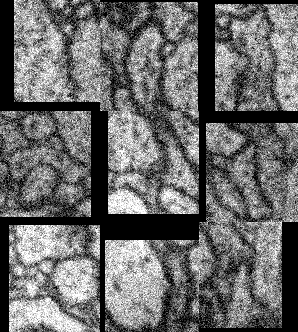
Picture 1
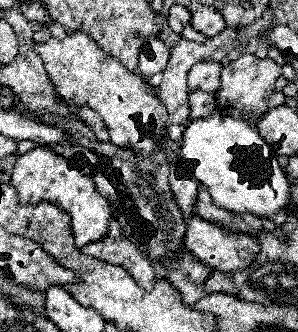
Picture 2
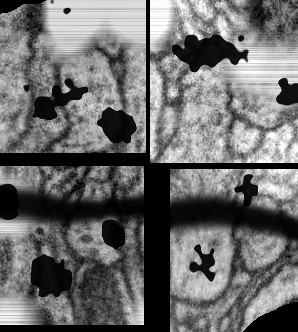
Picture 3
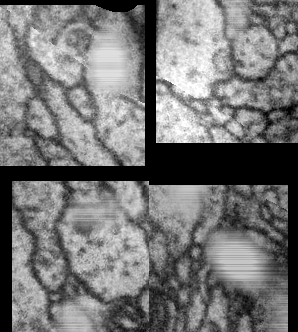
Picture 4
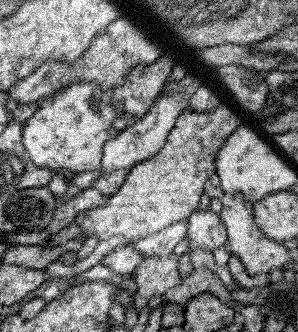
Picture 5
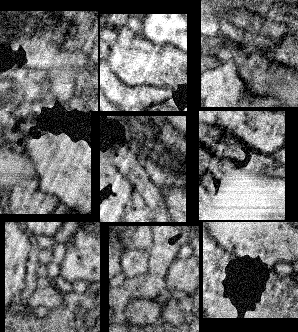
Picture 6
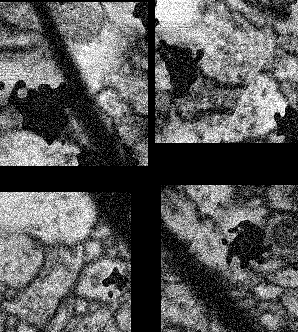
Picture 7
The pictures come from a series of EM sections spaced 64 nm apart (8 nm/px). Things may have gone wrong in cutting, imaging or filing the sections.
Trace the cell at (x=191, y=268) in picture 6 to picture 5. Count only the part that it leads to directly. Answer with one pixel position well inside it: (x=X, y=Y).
(x=123, y=260)

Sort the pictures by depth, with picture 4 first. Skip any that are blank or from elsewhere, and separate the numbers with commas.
4, 5, 7, 3, 1, 2, 6

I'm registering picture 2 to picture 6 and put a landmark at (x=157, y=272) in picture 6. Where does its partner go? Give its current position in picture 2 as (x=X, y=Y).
(x=184, y=61)

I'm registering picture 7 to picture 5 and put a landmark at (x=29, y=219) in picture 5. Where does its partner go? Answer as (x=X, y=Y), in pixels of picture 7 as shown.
(x=282, y=244)

